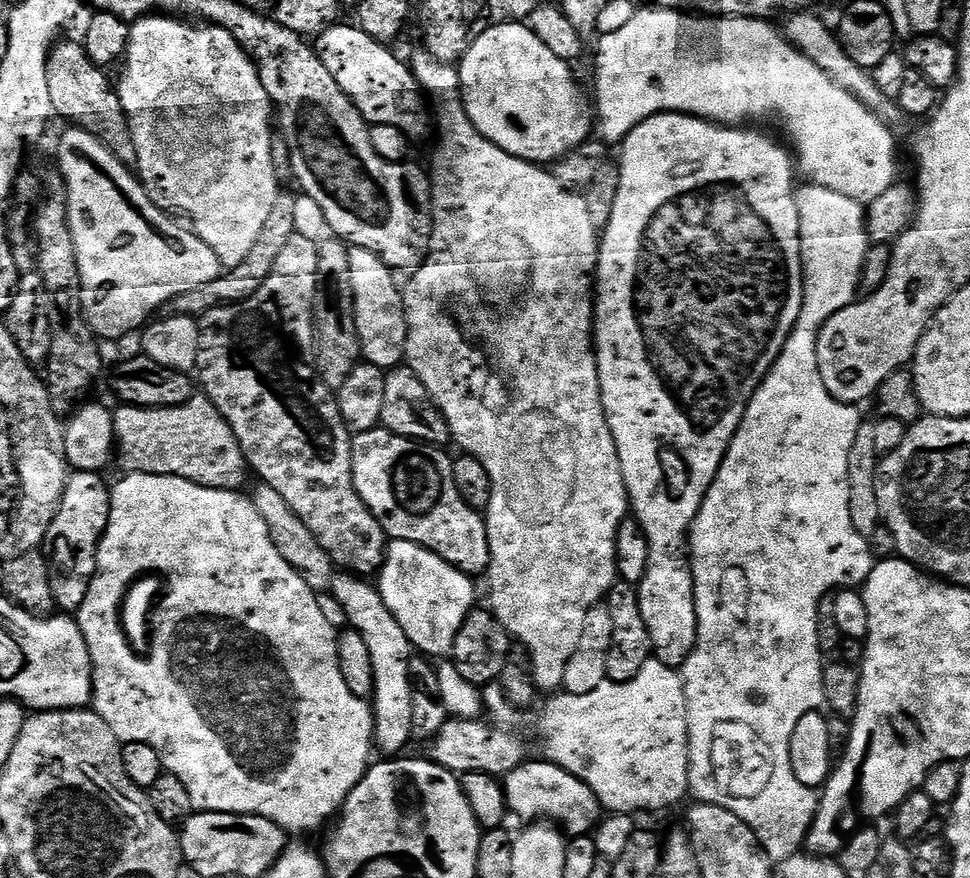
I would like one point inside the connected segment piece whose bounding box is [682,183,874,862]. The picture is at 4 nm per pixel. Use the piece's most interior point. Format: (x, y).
(773, 535)

